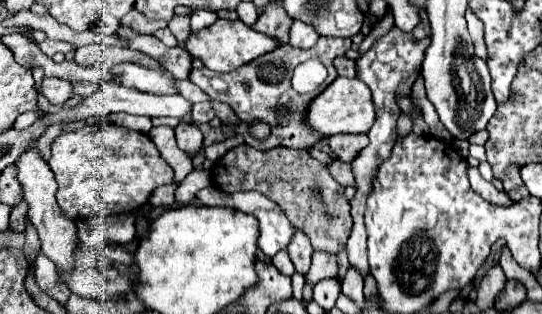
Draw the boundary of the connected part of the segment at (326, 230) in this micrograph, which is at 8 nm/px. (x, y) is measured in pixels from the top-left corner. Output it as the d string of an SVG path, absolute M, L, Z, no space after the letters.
M239 145L239 147L233 147L231 151L227 151L221 159L215 161L215 165L211 167L211 181L217 189L221 189L225 193L259 191L265 197L269 197L273 203L277 203L281 207L281 211L287 215L291 225L295 229L303 231L311 239L311 245L313 245L315 251L325 251L325 253L337 255L339 251L345 249L345 243L347 243L351 227L353 227L353 221L351 221L351 215L349 215L349 201L343 195L345 187L341 183L337 183L329 175L327 165L313 159L309 155L309 151L287 149L287 147L275 147L271 151L257 151L249 145Z

